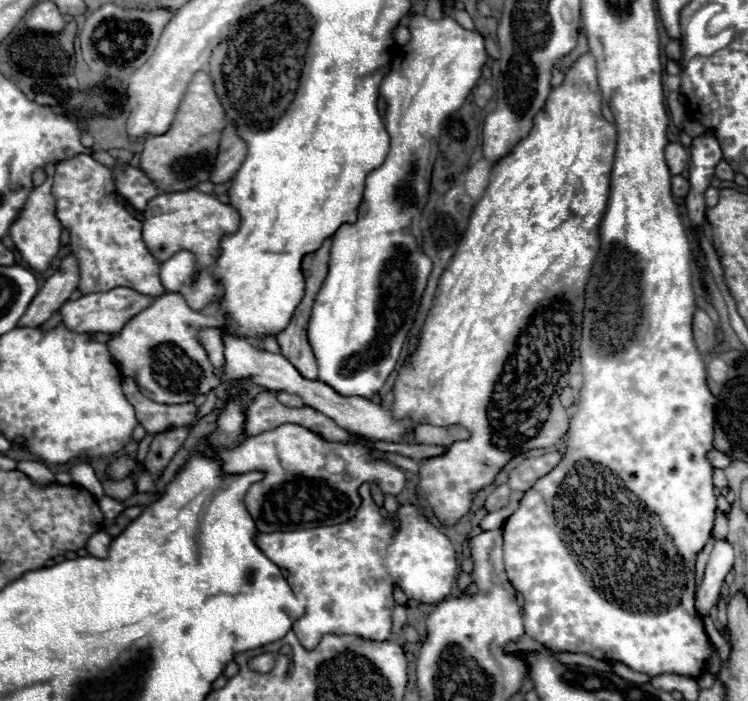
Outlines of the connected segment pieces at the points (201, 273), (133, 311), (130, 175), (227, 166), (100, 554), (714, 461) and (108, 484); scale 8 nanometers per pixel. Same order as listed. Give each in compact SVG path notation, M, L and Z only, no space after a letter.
M178 252L160 266L160 278L168 292L180 292L194 310L204 310L218 300L218 284L210 270L198 268L192 252Z
M118 286L118 288L112 288L108 292L84 294L78 300L68 300L60 308L60 314L62 314L62 322L70 330L74 330L74 332L90 332L90 334L106 332L106 334L118 334L130 318L134 318L138 312L142 312L148 306L150 306L150 296L140 294L140 292L136 292L132 288L126 288L126 286Z
M120 164L118 168L114 168L114 180L118 194L128 200L130 206L138 212L142 212L146 204L158 194L148 176L140 168L132 168L128 164Z
M230 122L222 132L216 166L214 166L214 172L212 172L210 180L214 184L228 182L238 172L244 158L246 158L246 142L238 136L236 124Z
M100 530L100 532L96 532L96 534L88 540L86 550L88 550L88 554L94 556L94 558L106 558L106 556L108 556L110 542L112 542L112 536L110 536L106 530Z
M710 450L710 452L706 454L706 458L710 460L710 464L712 464L714 468L726 468L726 466L730 464L730 456L726 456L726 454L718 452L718 450Z
M124 478L120 482L114 482L114 480L104 480L104 492L106 496L118 500L118 502L124 502L126 498L130 498L134 494L134 480L132 478Z

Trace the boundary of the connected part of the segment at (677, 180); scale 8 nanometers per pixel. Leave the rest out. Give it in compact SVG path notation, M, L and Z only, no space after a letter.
M672 176L672 194L674 194L676 198L684 198L686 192L688 192L688 188L690 188L690 184L688 184L686 178L682 178L682 176Z

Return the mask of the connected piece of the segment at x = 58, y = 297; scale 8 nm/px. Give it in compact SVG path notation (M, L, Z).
M68 254L60 262L58 270L46 280L42 290L34 296L18 326L40 326L42 322L46 322L52 312L56 312L70 298L72 290L78 286L78 280L78 260L74 254Z

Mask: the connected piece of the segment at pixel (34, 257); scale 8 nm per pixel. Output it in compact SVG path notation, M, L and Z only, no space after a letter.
M48 178L42 186L34 188L24 210L16 218L16 222L10 228L10 238L16 244L16 248L22 254L22 260L34 270L34 272L46 272L54 260L54 256L60 250L60 232L62 224L56 218L56 200L52 196L52 178Z

